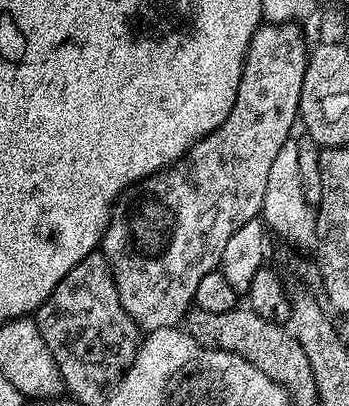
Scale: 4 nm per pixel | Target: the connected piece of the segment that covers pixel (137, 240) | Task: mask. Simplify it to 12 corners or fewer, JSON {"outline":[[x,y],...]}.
{"outline":[[262,23],[231,114],[113,205],[99,248],[142,333],[178,327],[260,217],[307,59]]}

